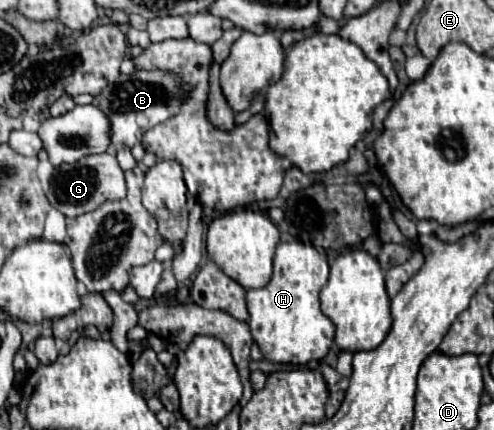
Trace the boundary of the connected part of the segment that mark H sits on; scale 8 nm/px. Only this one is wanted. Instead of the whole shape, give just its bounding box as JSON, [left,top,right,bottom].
[247,239,335,366]

